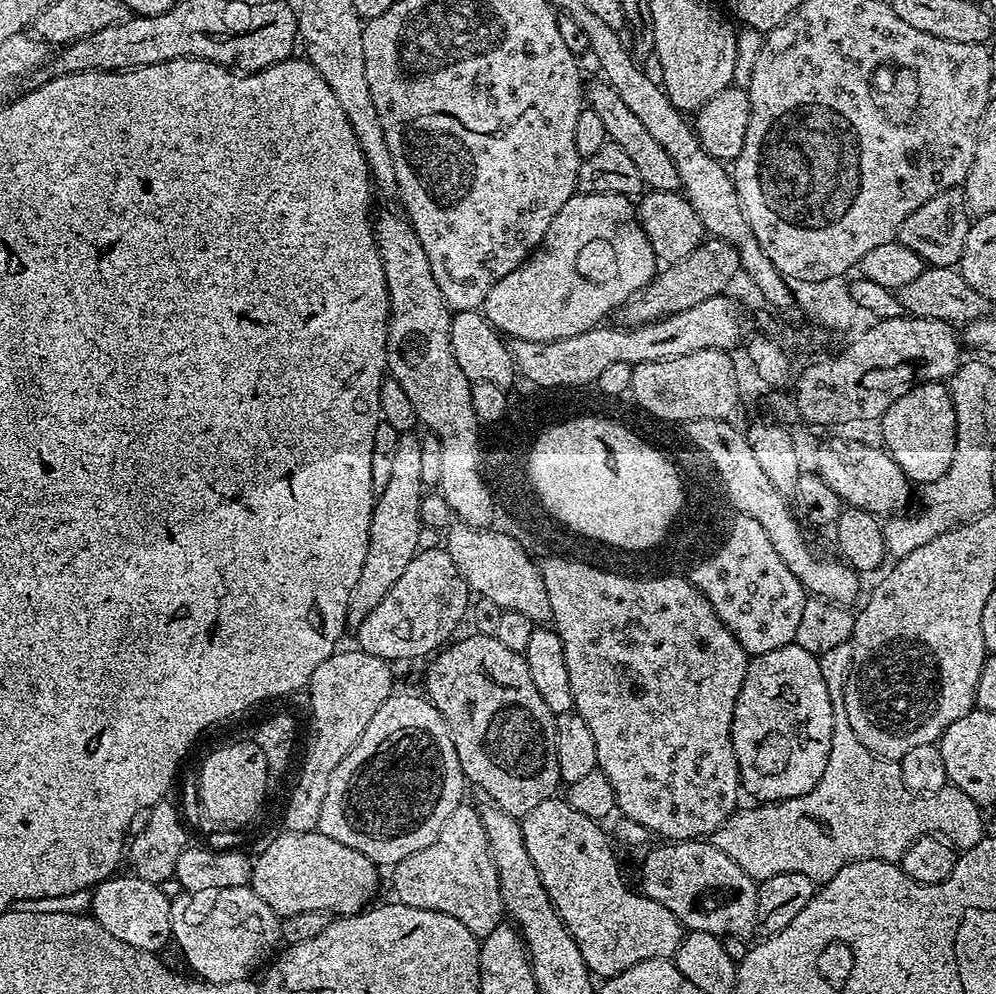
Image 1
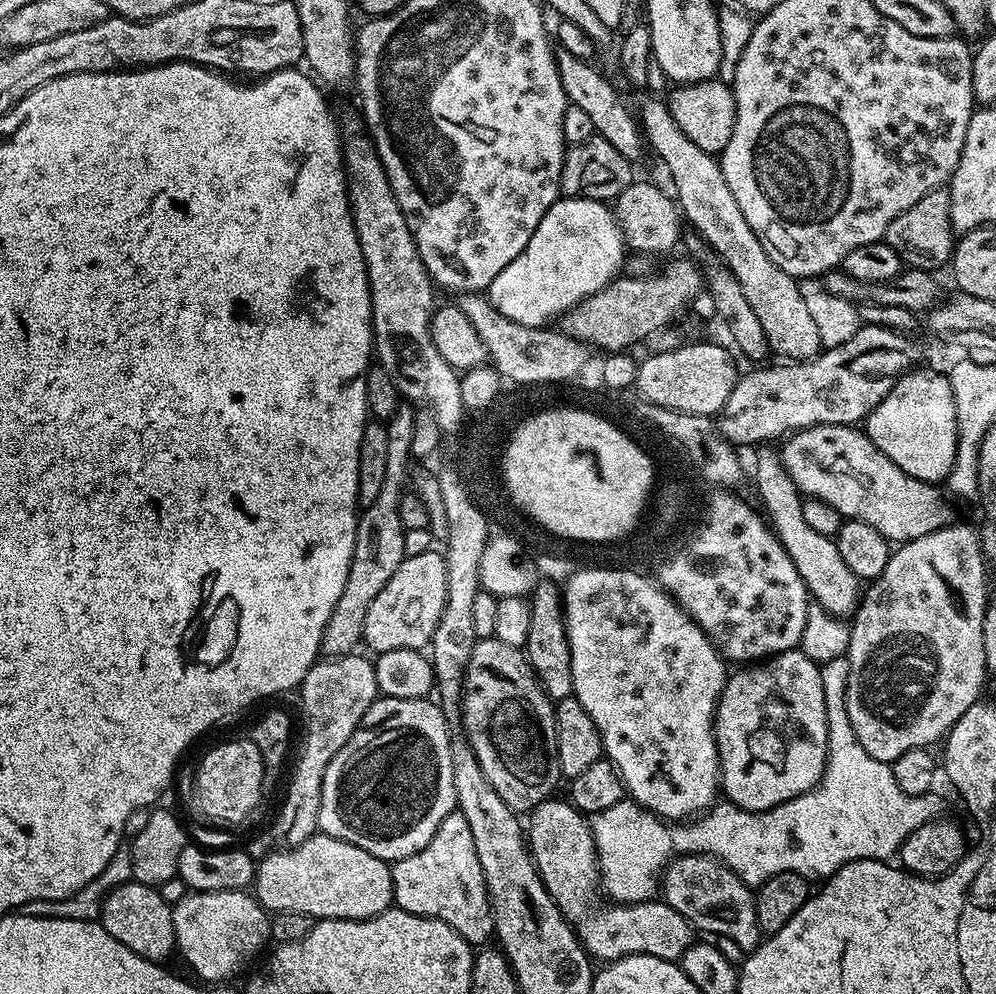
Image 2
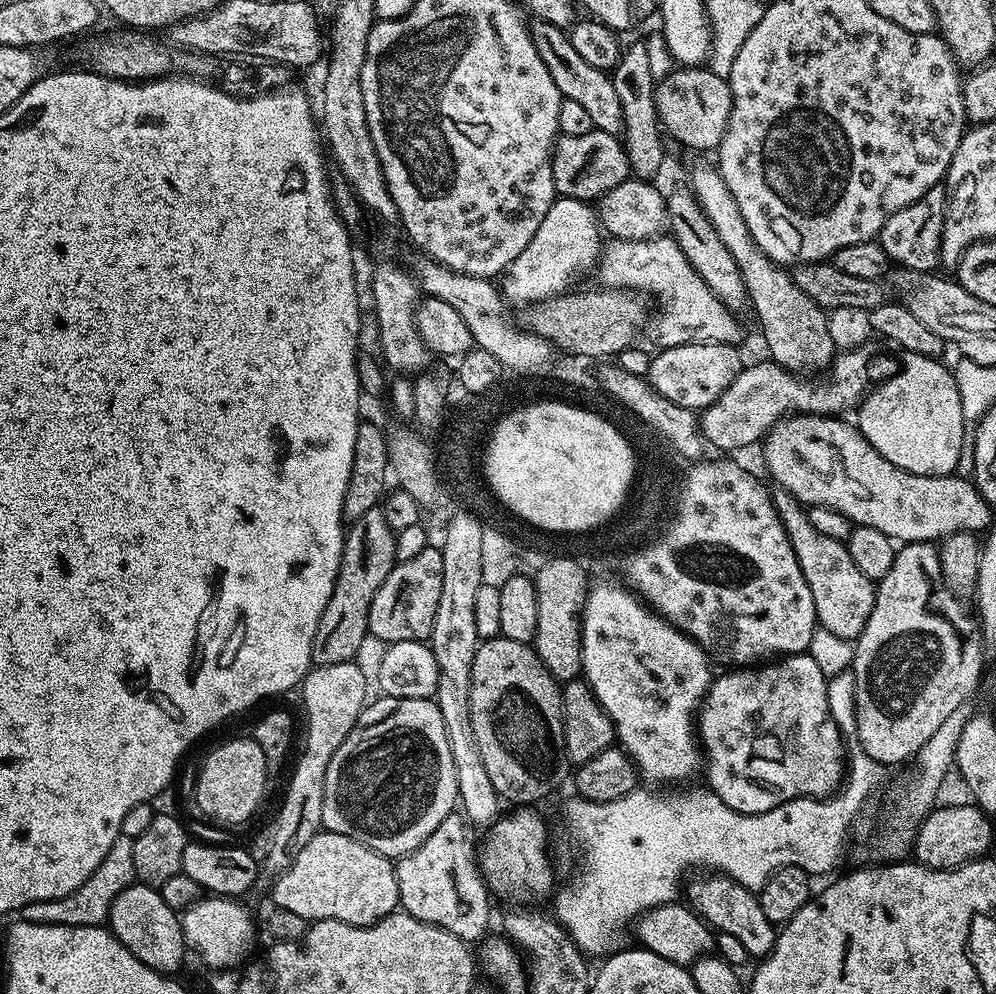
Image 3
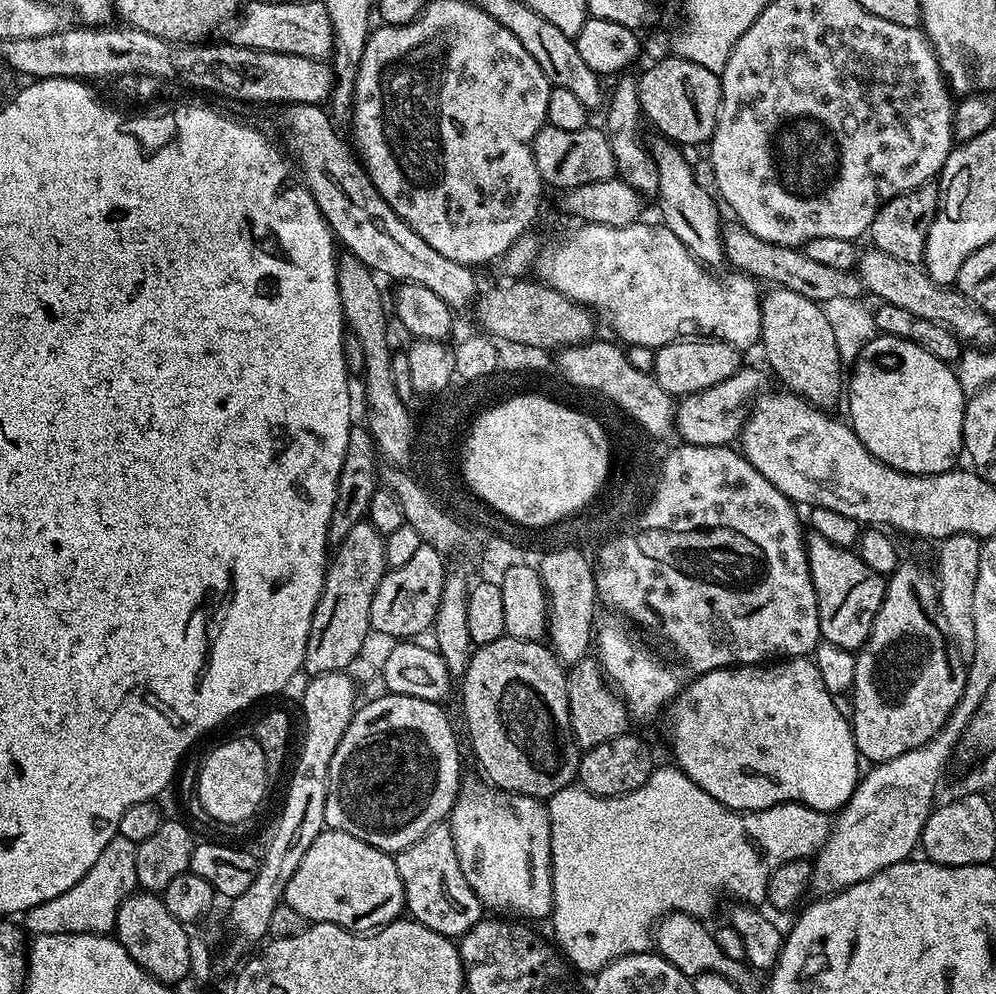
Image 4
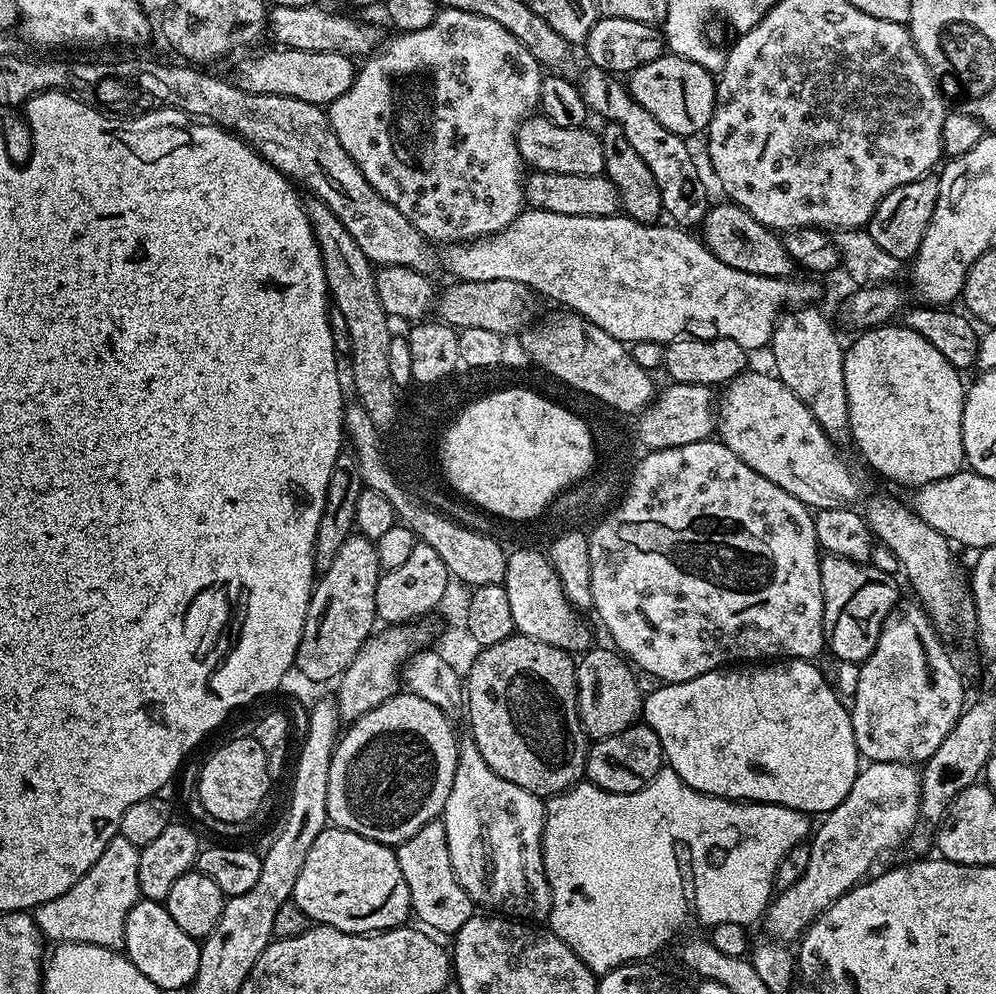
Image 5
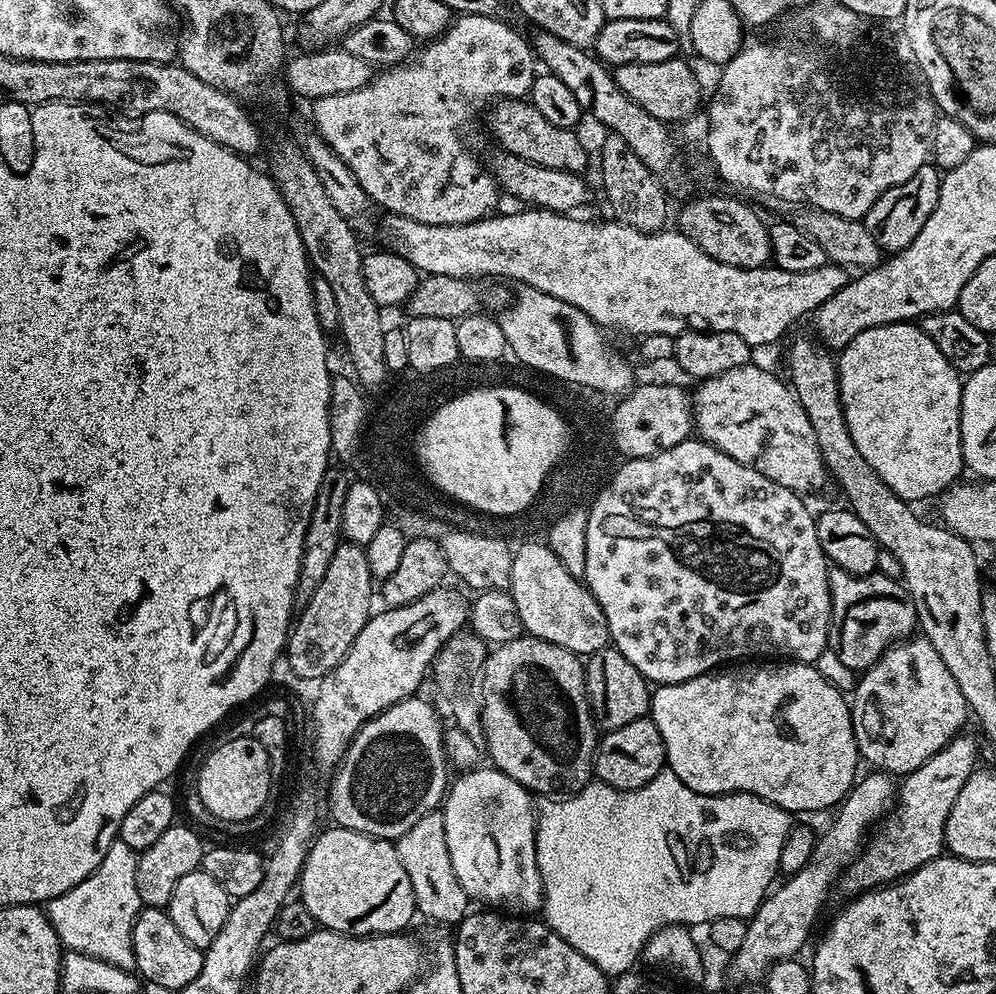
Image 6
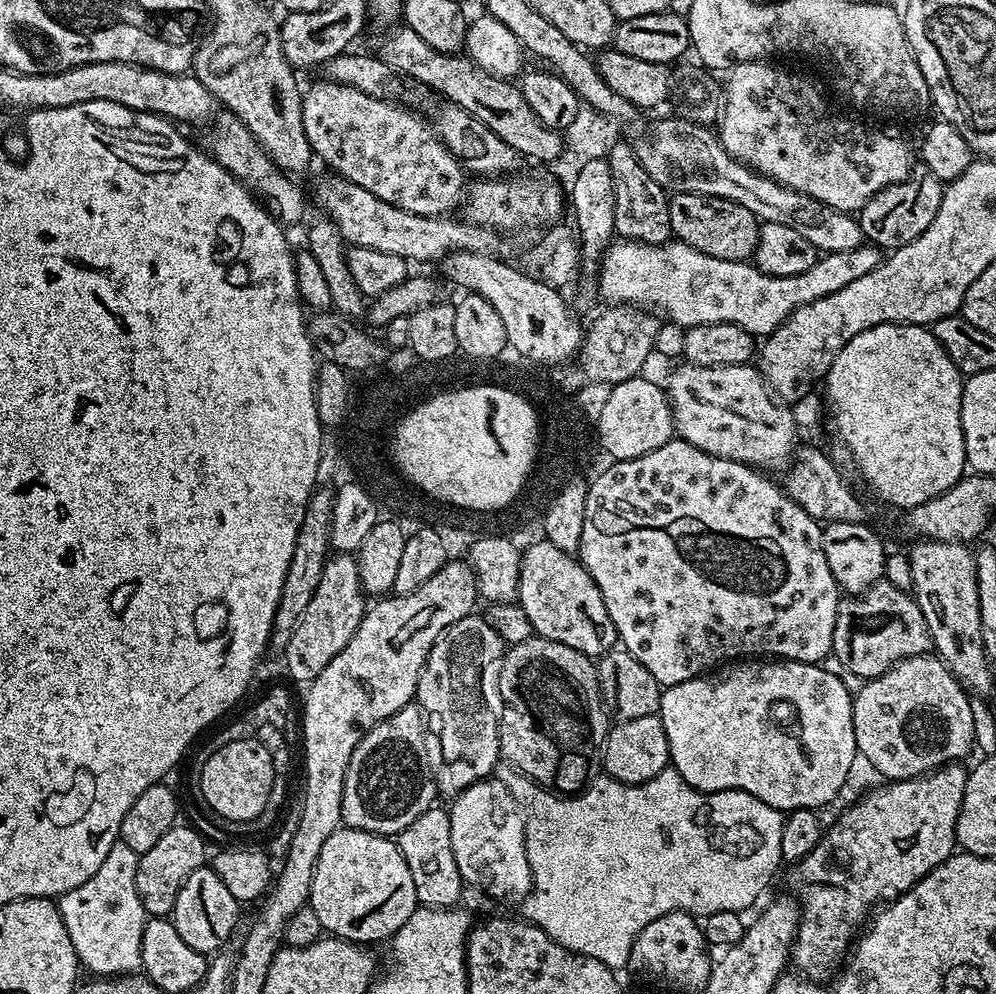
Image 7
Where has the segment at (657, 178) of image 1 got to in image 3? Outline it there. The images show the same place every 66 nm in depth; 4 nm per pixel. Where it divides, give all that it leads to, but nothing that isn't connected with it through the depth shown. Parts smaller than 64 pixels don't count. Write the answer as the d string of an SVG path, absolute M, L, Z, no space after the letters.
M533 19L530 31L534 50L538 50L538 58L542 58L542 62L546 62L546 70L550 70L550 78L554 78L554 86L558 86L561 97L570 102L580 103L589 112L593 128L619 137L624 130L622 104L618 102L618 94L614 91L611 75L607 71L590 66L574 50L569 33L565 29L554 26L545 20Z

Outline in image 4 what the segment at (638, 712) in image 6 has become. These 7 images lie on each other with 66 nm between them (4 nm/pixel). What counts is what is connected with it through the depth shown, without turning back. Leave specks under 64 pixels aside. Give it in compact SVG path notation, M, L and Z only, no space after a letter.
M585 658L567 669L566 698L570 702L570 726L576 745L581 750L602 746L610 738L618 738L629 731L630 717L628 707L624 705L607 676L600 669L600 661Z

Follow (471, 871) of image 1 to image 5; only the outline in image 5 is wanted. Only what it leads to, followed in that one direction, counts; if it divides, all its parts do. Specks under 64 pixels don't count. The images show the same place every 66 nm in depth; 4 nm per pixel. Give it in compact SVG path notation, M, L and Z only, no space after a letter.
M437 818L426 822L418 834L410 834L406 842L395 845L394 851L398 866L402 866L402 878L406 878L406 886L410 886L412 912L421 920L419 923L436 934L455 934L462 926L466 926L468 919L474 915L474 903L459 884L451 866L446 826L442 820Z

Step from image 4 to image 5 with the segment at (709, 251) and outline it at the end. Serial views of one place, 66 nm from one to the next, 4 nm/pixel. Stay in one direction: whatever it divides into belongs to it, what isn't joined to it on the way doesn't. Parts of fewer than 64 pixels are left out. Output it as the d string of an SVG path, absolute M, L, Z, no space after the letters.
M593 66L586 67L578 79L578 87L586 102L589 113L601 116L601 121L622 126L622 134L634 146L634 151L642 157L642 162L650 166L650 174L654 174L654 182L658 182L658 190L662 194L663 215L677 228L696 230L704 223L704 215L708 213L710 199L704 184L700 181L700 172L696 169L696 160L688 149L689 141L685 137L674 134L650 114L631 94L627 87L611 72L604 72Z

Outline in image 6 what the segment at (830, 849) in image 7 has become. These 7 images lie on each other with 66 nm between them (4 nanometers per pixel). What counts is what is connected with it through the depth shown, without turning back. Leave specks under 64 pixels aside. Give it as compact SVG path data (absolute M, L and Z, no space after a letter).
M957 734L945 748L938 750L938 754L899 781L894 811L875 829L876 837L874 832L860 855L842 873L842 885L852 892L848 894L859 894L902 880L926 862L937 860L945 851L946 818L950 818L958 790L966 786L966 778L978 768L976 740L964 735Z

